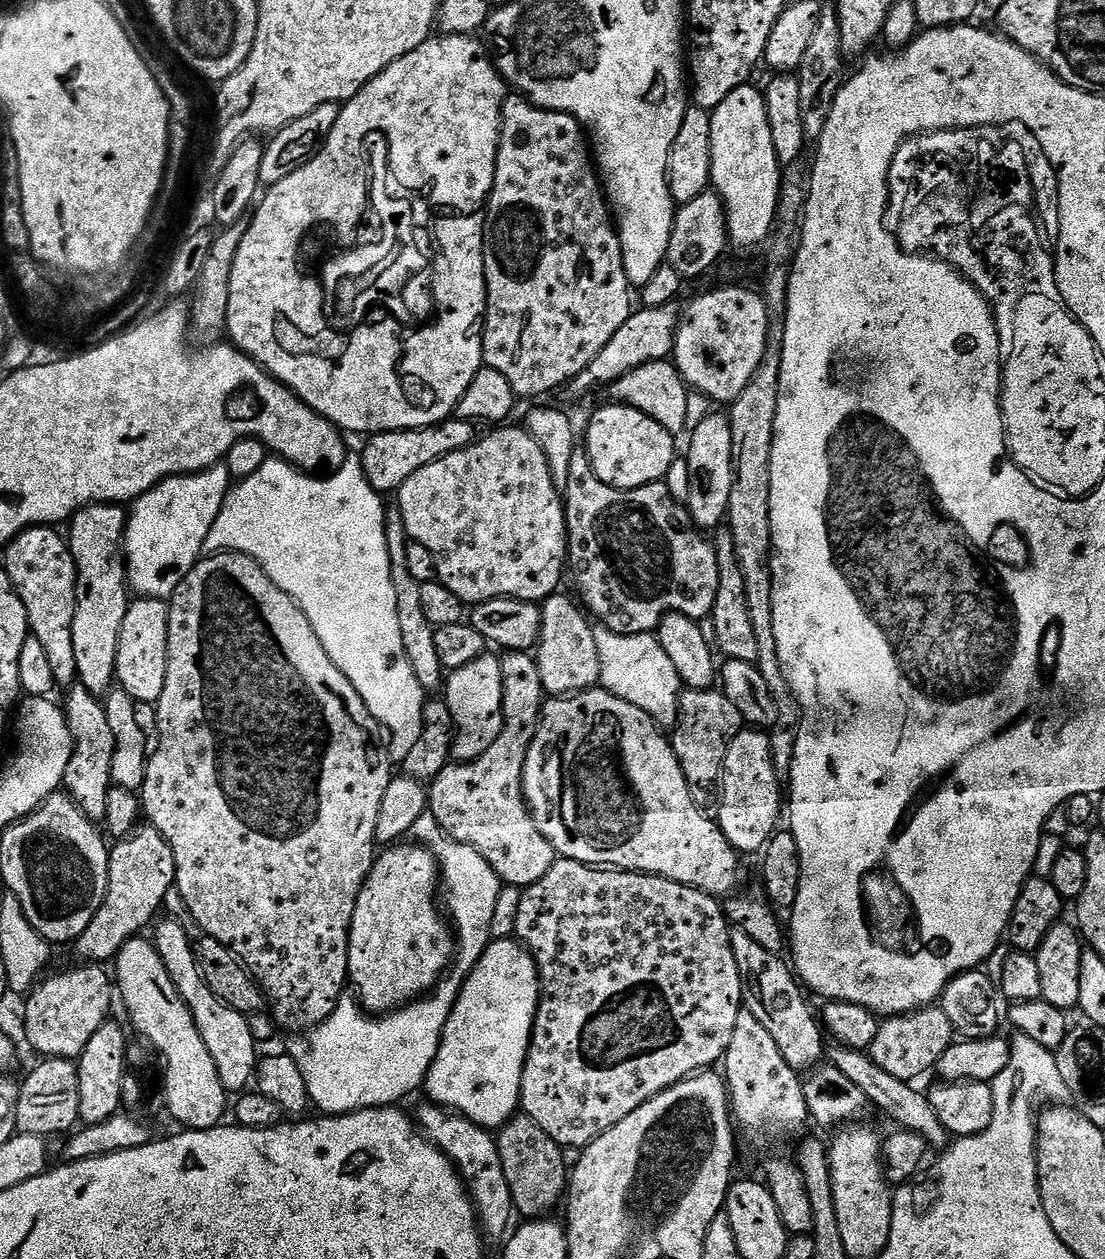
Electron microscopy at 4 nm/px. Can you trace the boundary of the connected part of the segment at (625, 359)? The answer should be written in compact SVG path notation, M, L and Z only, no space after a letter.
M675 303L653 308L637 307L632 316L626 318L626 322L622 322L618 334L614 334L614 338L610 338L610 342L606 342L606 346L598 350L594 362L590 362L590 366L582 370L582 374L578 374L569 384L564 385L562 395L568 400L580 400L583 396L590 395L595 388L607 389L609 384L622 378L622 374L630 374L630 370L638 370L638 366L668 360L674 350L676 331L680 325L681 309L676 307Z

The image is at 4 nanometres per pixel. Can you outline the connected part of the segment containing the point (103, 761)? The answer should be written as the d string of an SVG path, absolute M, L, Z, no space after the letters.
M85 686L73 687L69 692L72 693L68 696L66 711L68 722L72 726L72 757L70 758L70 766L66 766L62 788L90 819L102 822L106 818L106 798L114 787L112 771L110 770L110 762L116 749L114 730L110 726L110 718L108 717L105 701L97 693L92 692L91 689Z

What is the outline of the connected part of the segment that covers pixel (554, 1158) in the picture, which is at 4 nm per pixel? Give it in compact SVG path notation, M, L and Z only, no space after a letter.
M523 1114L513 1116L503 1128L499 1129L496 1136L496 1145L498 1146L498 1154L502 1158L502 1170L506 1173L506 1186L510 1186L513 1209L519 1215L521 1212L525 1221L543 1220L551 1217L555 1213L552 1211L559 1204L561 1207L568 1191L570 1164L564 1161L565 1149L556 1144L554 1138L550 1138L550 1134L546 1134L546 1130L542 1130L542 1126L538 1126L538 1122L534 1122Z

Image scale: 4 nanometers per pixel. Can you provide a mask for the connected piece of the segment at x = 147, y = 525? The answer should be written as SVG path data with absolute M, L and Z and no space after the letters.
M221 462L205 472L192 472L189 476L169 476L131 505L132 512L130 508L123 549L128 583L133 593L153 600L164 600L175 594L180 581L188 577L190 570L201 559L204 543L210 534L210 528L214 526L214 518L218 518L224 500L228 497L228 489L233 487L233 484L227 463Z

